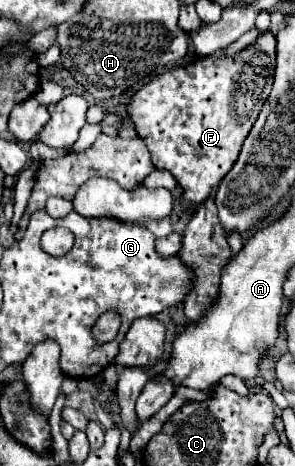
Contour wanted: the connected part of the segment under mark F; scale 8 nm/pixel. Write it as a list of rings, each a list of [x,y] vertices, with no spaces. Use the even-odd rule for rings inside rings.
[[[264,33],[260,35],[260,39],[256,39],[256,43],[252,43],[252,47],[240,51],[240,55],[226,55],[222,51],[216,51],[212,55],[206,55],[204,59],[188,63],[186,67],[176,67],[158,75],[132,95],[130,103],[126,105],[128,117],[132,119],[136,133],[146,141],[154,167],[170,171],[178,185],[184,189],[182,209],[186,213],[194,213],[198,203],[214,195],[224,175],[228,175],[228,171],[236,163],[240,147],[248,131],[252,129],[266,95],[272,89],[274,67],[276,39],[272,33]]]

